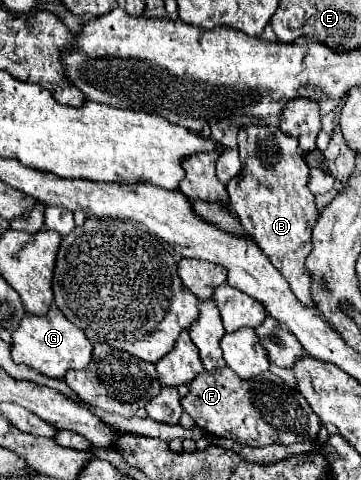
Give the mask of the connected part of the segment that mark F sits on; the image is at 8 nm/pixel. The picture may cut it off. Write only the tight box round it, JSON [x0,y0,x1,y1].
[181,367,319,447]

